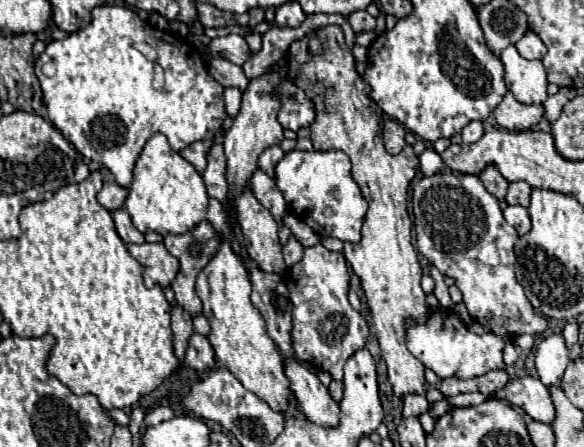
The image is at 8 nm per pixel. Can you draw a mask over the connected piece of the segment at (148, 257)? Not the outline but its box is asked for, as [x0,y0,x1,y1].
[126,242,178,286]

